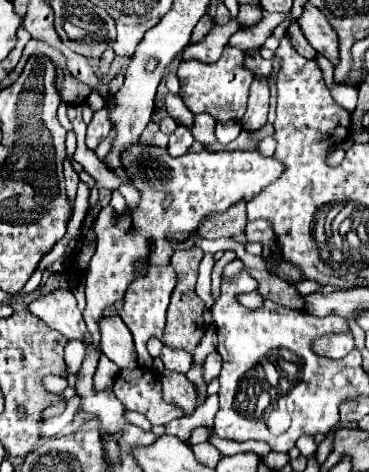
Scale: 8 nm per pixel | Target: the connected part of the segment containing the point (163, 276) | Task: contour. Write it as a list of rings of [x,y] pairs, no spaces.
[[[150,264],[148,266],[148,272],[146,276],[134,280],[124,296],[124,306],[120,310],[120,318],[128,324],[132,336],[134,336],[134,342],[136,342],[136,350],[138,350],[138,364],[140,366],[150,366],[152,364],[152,358],[146,350],[146,342],[150,338],[158,338],[162,340],[162,334],[164,334],[164,324],[166,324],[166,308],[168,308],[168,302],[170,302],[170,294],[176,286],[176,272],[172,268],[172,264],[166,264],[166,266],[158,266],[158,264]]]

